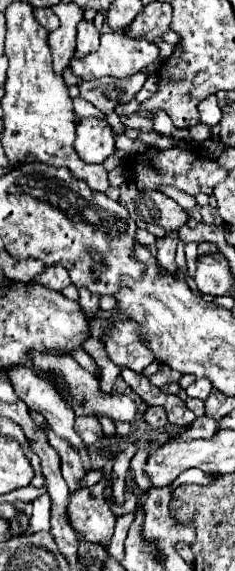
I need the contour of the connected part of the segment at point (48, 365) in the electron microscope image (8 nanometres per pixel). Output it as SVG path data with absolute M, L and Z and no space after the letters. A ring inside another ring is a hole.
M37 353L37 357L33 357L33 371L45 379L45 373L61 373L61 381L65 381L65 393L69 393L71 397L71 407L75 415L107 415L111 419L119 419L119 421L127 421L131 423L137 417L137 407L129 397L123 395L105 395L99 389L99 381L95 375L91 375L89 371L85 371L71 355L69 357L53 357L53 355L45 355L45 353Z

